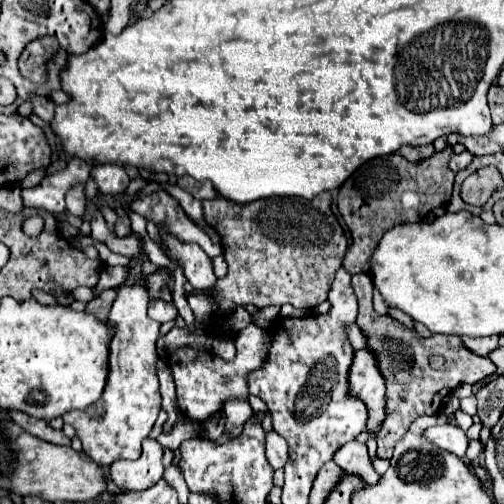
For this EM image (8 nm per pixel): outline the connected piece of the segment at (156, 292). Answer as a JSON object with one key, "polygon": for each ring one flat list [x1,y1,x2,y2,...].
{"polygon":[[161,267,159,271,155,271,153,275,149,275,147,279,147,289,149,289,149,295,151,297,161,297,169,303,173,303,173,297,171,297,171,291,167,289,167,283,171,279,171,271,167,267]]}

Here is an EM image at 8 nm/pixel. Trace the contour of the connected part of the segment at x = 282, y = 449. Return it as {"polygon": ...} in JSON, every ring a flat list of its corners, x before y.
{"polygon":[[275,431,267,433,265,451,267,451,267,459,269,459,273,469,285,467,285,463,287,463,287,443,281,435,277,435]]}

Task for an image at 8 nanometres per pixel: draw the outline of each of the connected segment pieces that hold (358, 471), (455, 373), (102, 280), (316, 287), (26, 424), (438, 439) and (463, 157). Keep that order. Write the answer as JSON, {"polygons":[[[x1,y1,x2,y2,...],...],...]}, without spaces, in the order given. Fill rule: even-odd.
{"polygons":[[[351,441,351,443,345,443,337,453,335,453,335,463,345,469,347,473,353,473,357,477,361,477,367,485,373,485,379,481,380,476,373,463,371,463,371,457,367,453,367,447,363,443,357,443,357,441]],[[367,273,353,275,351,287,359,299,359,315,357,325,363,327,369,335,369,349,375,351,381,373,387,381,387,417,377,433,377,455,379,458,390,460,393,457,393,449,399,443,399,439,405,435,409,425,421,417,421,415,435,415,437,409,441,409,443,399,463,383,477,383,489,375,495,373,495,365,487,357,473,355,467,347,463,347,461,337,453,335,431,335,429,339,423,339,403,327,393,317,383,317,375,313,373,309,373,283],[441,355,445,357,445,365,441,369,429,367,429,357]],[[103,267,101,271,101,277,99,277,99,283,97,283,97,291,105,291,105,289,115,289,119,287,123,281,125,281,125,267]],[[321,193,313,199,271,197,247,205,237,205,225,197,217,197,213,201,203,201,203,213,205,221,219,233,225,261,229,265,229,273,223,279,219,279,213,287,215,299,227,299,235,305,257,307,291,303,299,309,313,309,327,299,333,277,341,267,341,261,347,251,347,237,331,211,329,193]],[[11,411,11,417,17,425,21,425,25,431,29,431,31,435,43,439,43,441,49,441,49,443,55,443,55,445,71,445,71,439,65,437,63,431,55,431,49,427,47,421,41,421,41,419,33,419,31,415,25,415,21,411]],[[445,423,445,425,435,425,425,429,425,439,429,439,435,447,449,451,457,457,463,457,467,451,467,435,465,431,461,431,457,425]],[[463,151,463,153,451,157,451,169,457,173,461,169,467,169,471,165,471,161,473,161,473,155,469,151]]]}

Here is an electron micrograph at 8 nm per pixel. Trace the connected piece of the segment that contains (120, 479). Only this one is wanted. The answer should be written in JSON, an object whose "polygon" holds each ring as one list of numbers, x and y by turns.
{"polygon":[[145,439,143,453,137,461,111,463,109,475,119,491,141,491,163,477,163,447,155,439]]}

